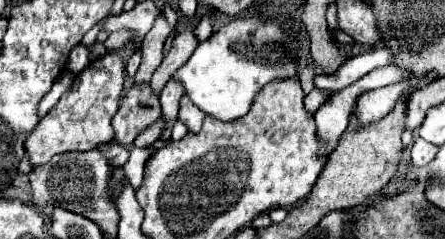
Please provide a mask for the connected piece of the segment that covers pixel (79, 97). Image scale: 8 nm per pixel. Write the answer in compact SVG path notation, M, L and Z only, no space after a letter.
M107 53L87 65L69 87L59 103L37 123L25 141L27 155L33 165L45 165L53 155L67 151L91 151L99 143L113 141L111 117L119 109L123 91L123 61L117 53Z

